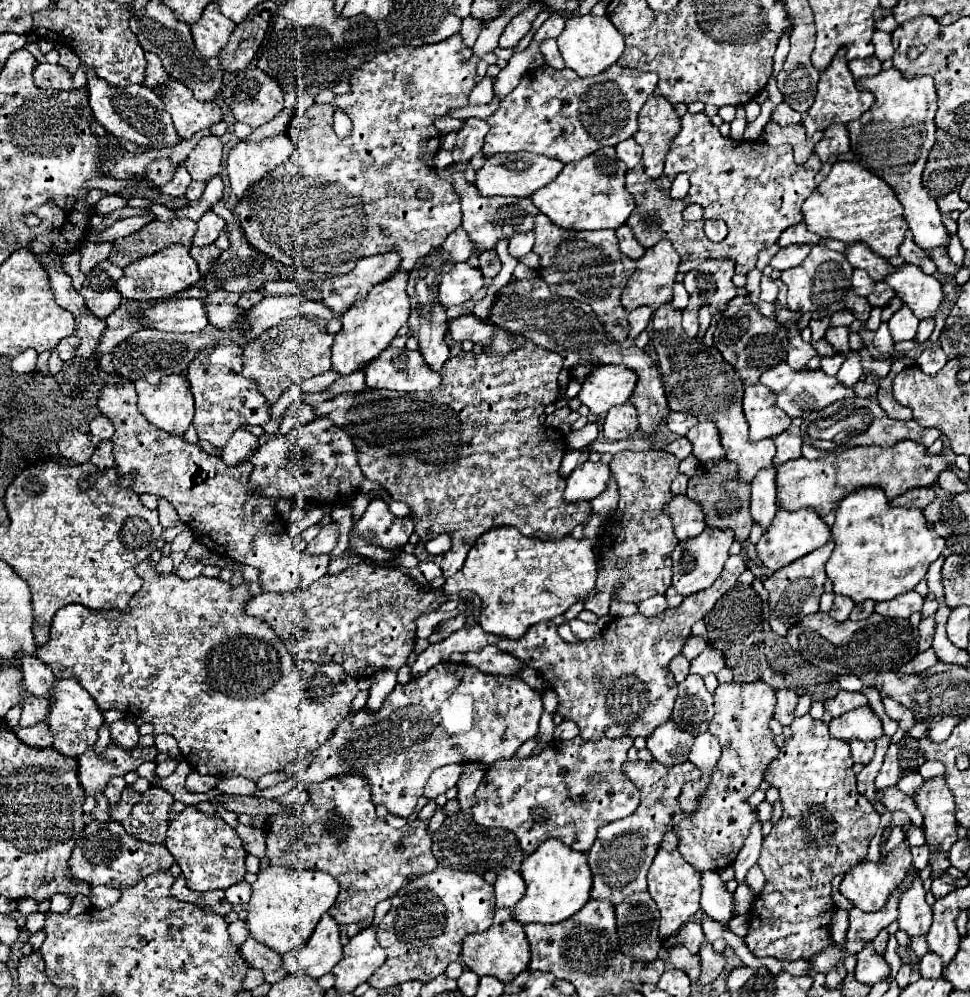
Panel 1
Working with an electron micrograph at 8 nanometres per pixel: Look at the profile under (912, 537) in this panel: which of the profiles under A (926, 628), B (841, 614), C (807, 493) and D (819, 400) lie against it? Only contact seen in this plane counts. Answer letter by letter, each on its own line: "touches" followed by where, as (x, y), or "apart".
A: apart
B: touches (846, 597)
C: touches (855, 491)
D: apart

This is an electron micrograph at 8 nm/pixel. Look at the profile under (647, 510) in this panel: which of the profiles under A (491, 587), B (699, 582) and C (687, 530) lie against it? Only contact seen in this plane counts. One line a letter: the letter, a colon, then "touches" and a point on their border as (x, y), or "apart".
A: touches (596, 579)
B: touches (672, 563)
C: touches (671, 520)

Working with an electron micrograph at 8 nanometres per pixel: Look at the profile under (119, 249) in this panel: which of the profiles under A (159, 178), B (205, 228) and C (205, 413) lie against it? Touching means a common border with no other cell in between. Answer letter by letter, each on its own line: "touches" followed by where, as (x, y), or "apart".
A: apart
B: touches (194, 234)
C: apart

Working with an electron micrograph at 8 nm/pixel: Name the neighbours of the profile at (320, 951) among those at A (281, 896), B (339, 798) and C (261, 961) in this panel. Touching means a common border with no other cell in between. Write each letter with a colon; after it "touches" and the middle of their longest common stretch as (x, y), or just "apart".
A: touches (308, 938)
B: touches (334, 918)
C: touches (283, 965)

